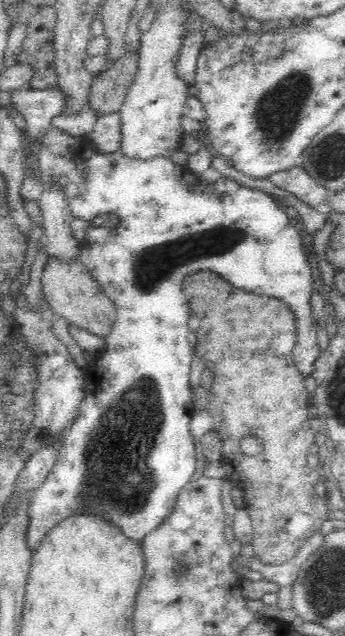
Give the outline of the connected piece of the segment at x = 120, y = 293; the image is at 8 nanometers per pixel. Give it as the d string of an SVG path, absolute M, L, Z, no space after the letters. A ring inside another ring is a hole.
M49 125L46 128L45 134L41 138L35 138L33 142L29 142L27 138L27 130L22 129L22 151L24 152L24 162L29 164L29 172L41 181L45 189L56 188L65 195L70 211L73 217L81 217L85 223L89 224L86 235L80 240L81 256L80 262L85 267L85 270L98 282L100 289L111 299L111 302L116 308L116 321L109 336L103 337L107 348L97 352L97 360L95 364L85 367L87 384L85 384L85 396L81 400L78 411L76 412L73 429L67 436L64 448L59 454L57 463L47 475L44 482L36 488L34 496L29 507L29 528L27 528L27 539L29 539L29 547L31 551L39 544L45 533L52 529L52 526L66 515L79 509L95 511L99 514L116 522L117 525L125 531L127 537L131 537L141 541L142 538L161 526L165 522L165 518L175 510L180 491L185 486L189 485L191 478L195 476L195 470L200 468L201 460L197 458L197 450L195 450L195 441L190 428L190 421L194 413L193 404L193 389L190 381L189 368L192 358L190 339L192 334L187 327L187 321L193 315L192 309L189 306L187 297L183 292L183 281L194 272L200 270L210 270L225 278L233 286L237 288L247 289L260 295L273 295L285 300L291 305L291 309L297 315L297 330L299 330L299 342L295 344L293 350L293 358L297 364L297 370L303 376L312 376L315 372L317 358L319 358L319 342L315 333L316 326L313 324L313 312L311 312L311 293L313 292L313 274L311 267L307 261L307 257L303 253L303 240L299 232L294 228L296 221L292 213L279 205L269 193L261 191L257 188L252 189L239 185L235 180L222 175L213 183L206 183L200 178L200 174L189 171L189 168L179 165L171 159L171 157L154 156L150 159L131 158L123 151L100 151L99 147L87 137L88 134L75 136L63 128ZM99 216L117 216L117 222L113 226L93 226L91 220L99 218Z

